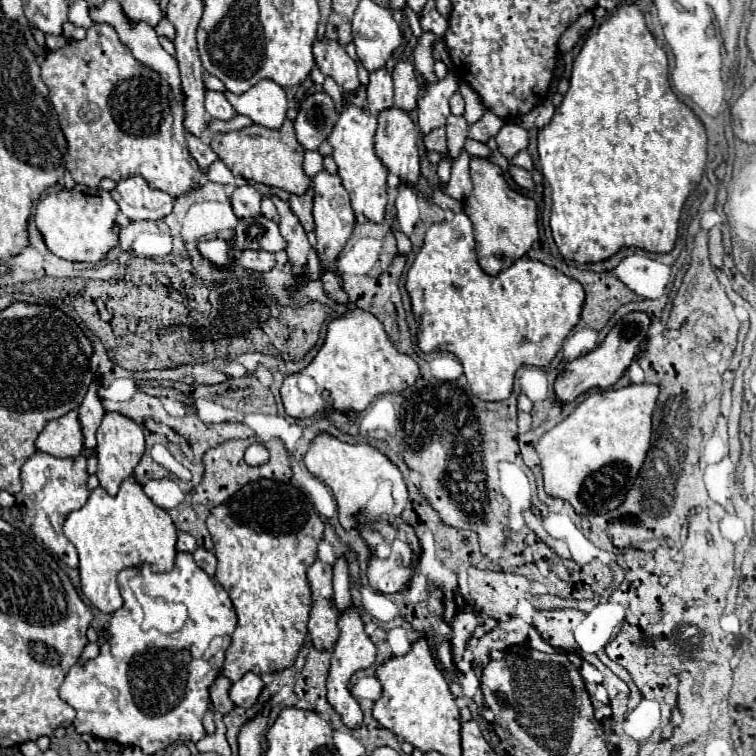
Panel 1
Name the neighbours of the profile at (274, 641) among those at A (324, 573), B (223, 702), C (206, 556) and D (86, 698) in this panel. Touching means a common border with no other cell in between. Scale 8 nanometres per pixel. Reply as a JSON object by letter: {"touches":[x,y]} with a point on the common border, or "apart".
{"A":{"touches":[310,596]},"B":{"touches":[227,676]},"C":{"touches":[216,560]},"D":{"touches":[236,616]}}

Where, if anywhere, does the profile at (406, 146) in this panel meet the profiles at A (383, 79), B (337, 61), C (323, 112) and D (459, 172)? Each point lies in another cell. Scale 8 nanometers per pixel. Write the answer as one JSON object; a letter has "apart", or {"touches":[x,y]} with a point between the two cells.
{"A":{"touches":[384,109]},"B":"apart","C":"apart","D":"apart"}

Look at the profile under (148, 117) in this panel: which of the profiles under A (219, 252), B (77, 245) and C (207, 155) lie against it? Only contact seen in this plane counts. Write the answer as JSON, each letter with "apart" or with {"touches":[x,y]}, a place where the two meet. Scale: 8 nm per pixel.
{"A":"apart","B":{"touches":[87,186]},"C":{"touches":[192,155]}}

